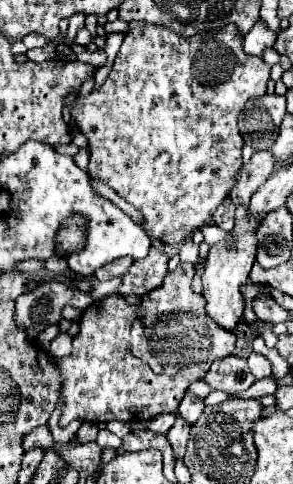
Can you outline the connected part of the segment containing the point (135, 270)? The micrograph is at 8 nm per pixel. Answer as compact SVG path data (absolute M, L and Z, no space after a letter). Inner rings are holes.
M152 247L144 259L134 261L128 273L122 275L122 285L118 287L118 295L128 295L128 293L146 295L154 291L156 287L162 285L162 279L168 271L166 265L168 265L168 255Z

